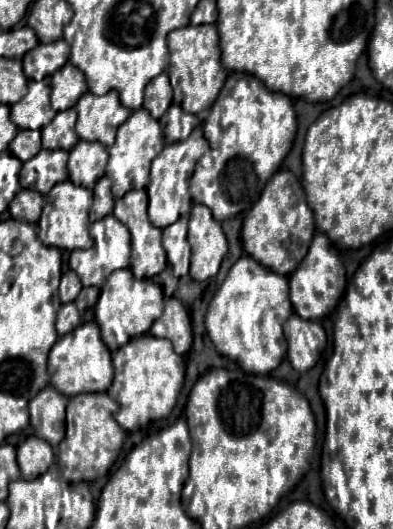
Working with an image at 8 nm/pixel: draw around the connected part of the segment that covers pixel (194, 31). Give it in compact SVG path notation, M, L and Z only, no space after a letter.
M187 25L181 29L173 29L167 35L167 47L171 53L169 77L171 77L171 83L179 83L183 111L197 115L197 113L209 109L227 79L227 71L221 65L217 27L215 25L197 25L197 27Z

